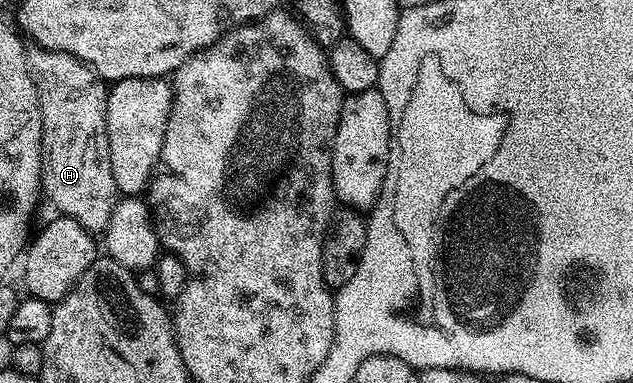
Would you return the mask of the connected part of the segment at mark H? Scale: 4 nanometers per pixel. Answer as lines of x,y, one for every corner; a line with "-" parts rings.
33,47
28,52
28,69
32,71
32,81
38,90
42,110
43,191
52,199
59,215
74,218
74,222
90,233
103,233
118,199
114,170
110,170
110,142
106,130
109,85
100,79
92,67
78,58
65,52
47,52
45,48

